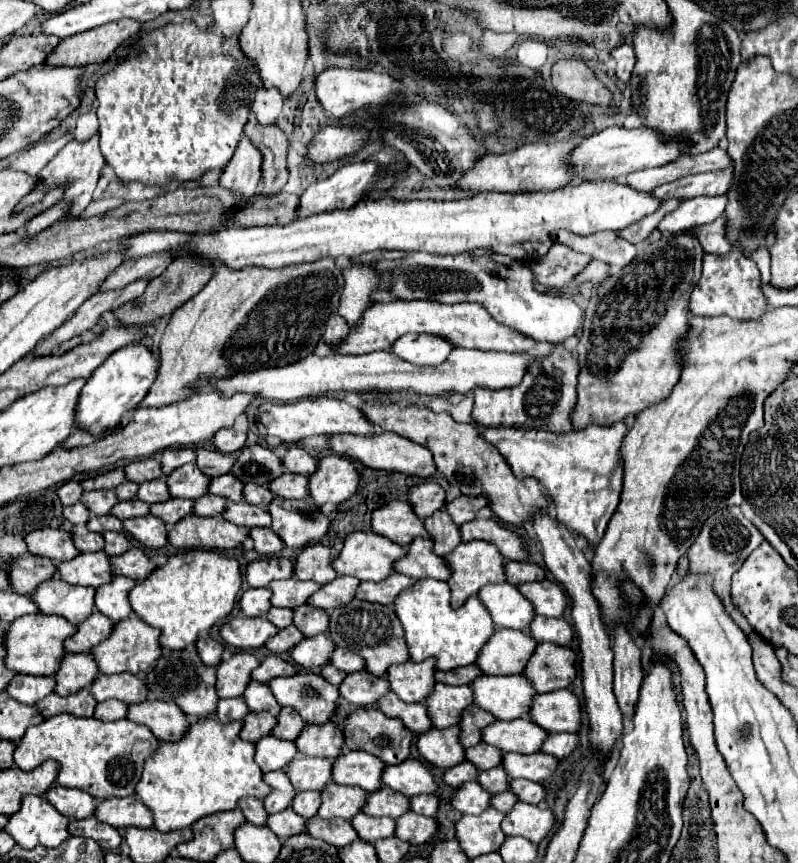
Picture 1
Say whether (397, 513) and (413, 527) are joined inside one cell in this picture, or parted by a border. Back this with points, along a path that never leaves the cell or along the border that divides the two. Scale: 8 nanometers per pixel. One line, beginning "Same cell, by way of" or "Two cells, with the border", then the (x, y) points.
Same cell, by way of (409, 520)

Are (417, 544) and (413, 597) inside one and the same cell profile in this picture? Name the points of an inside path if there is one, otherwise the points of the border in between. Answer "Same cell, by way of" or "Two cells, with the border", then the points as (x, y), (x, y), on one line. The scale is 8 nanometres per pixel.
Two cells, with the border (417, 579), (436, 579), (441, 581), (447, 581)

